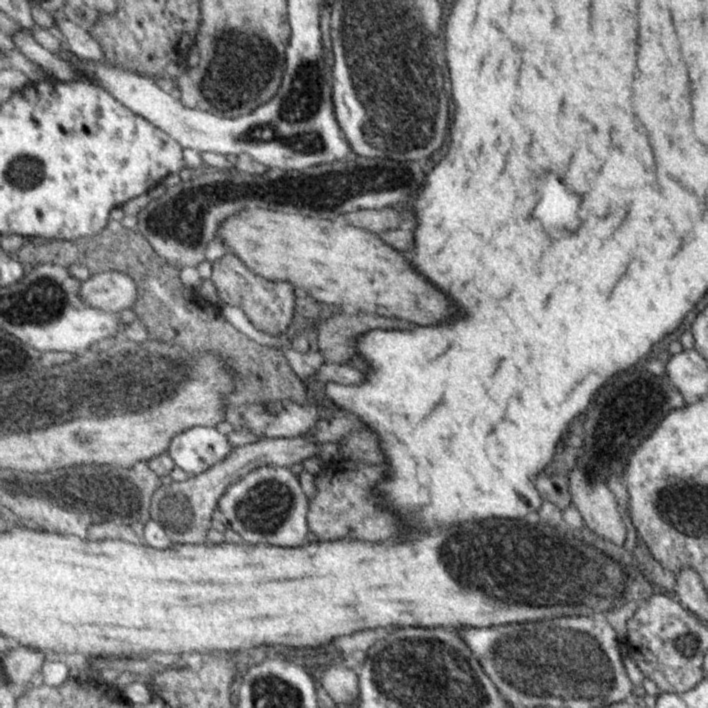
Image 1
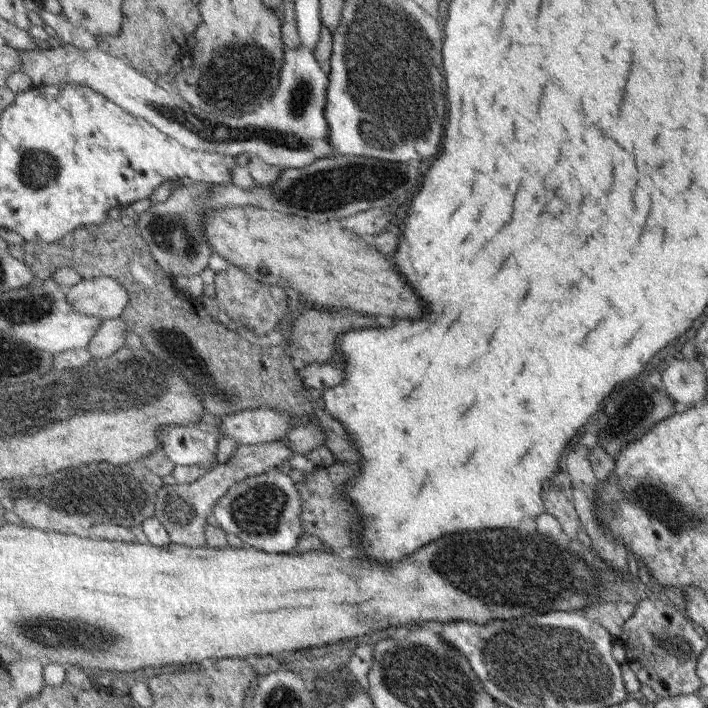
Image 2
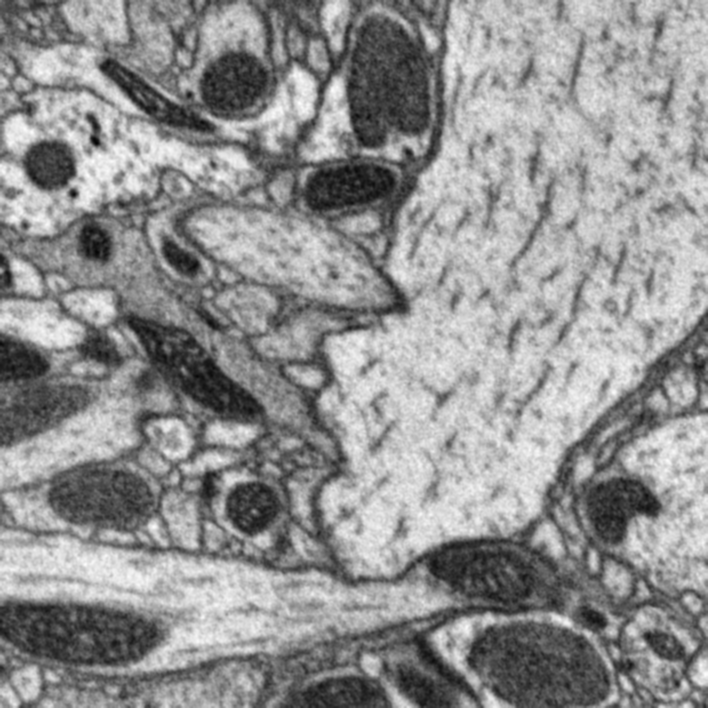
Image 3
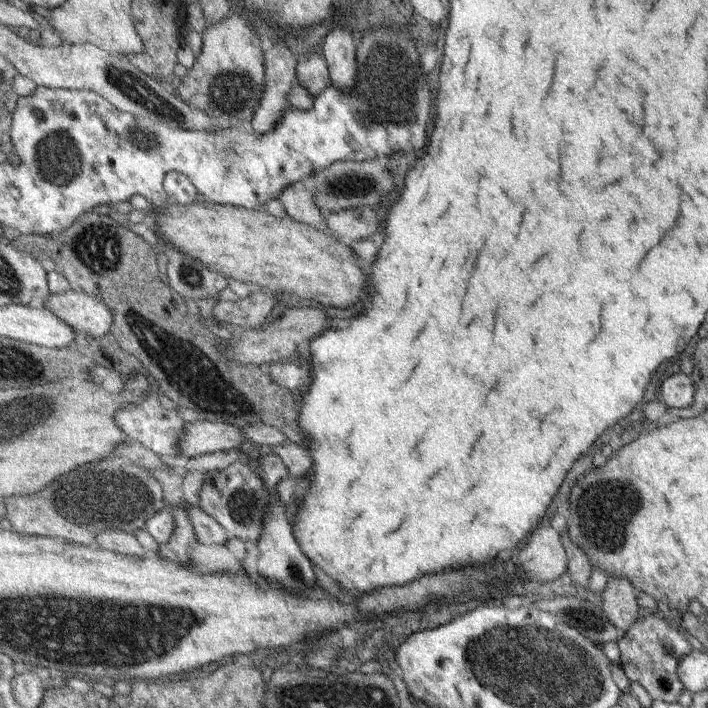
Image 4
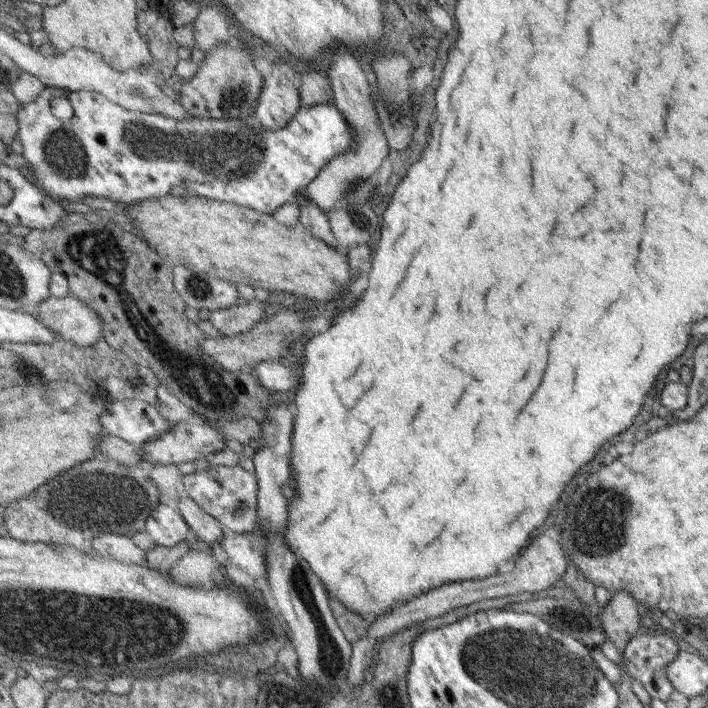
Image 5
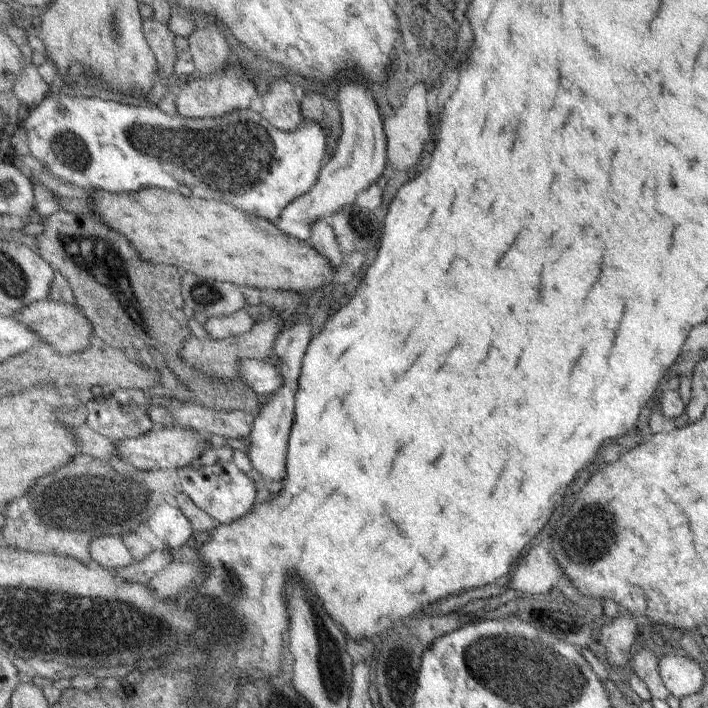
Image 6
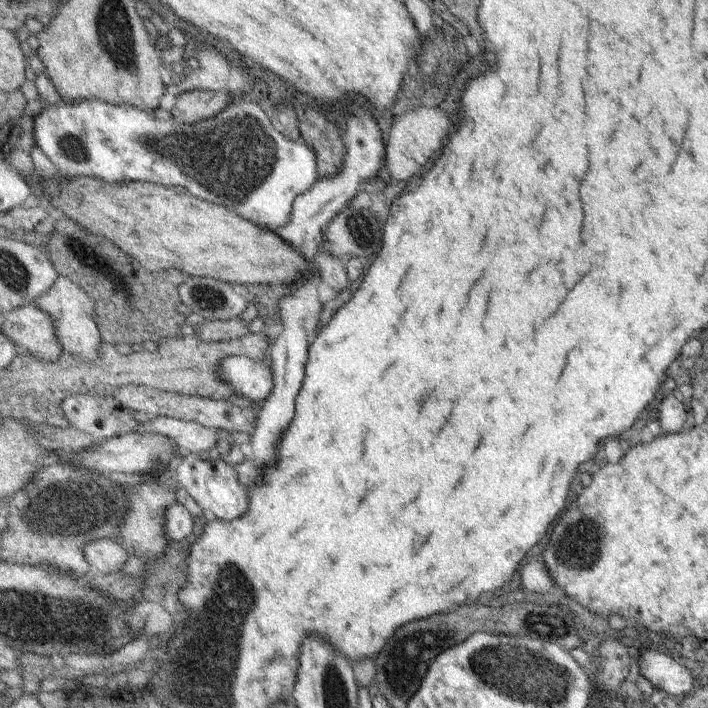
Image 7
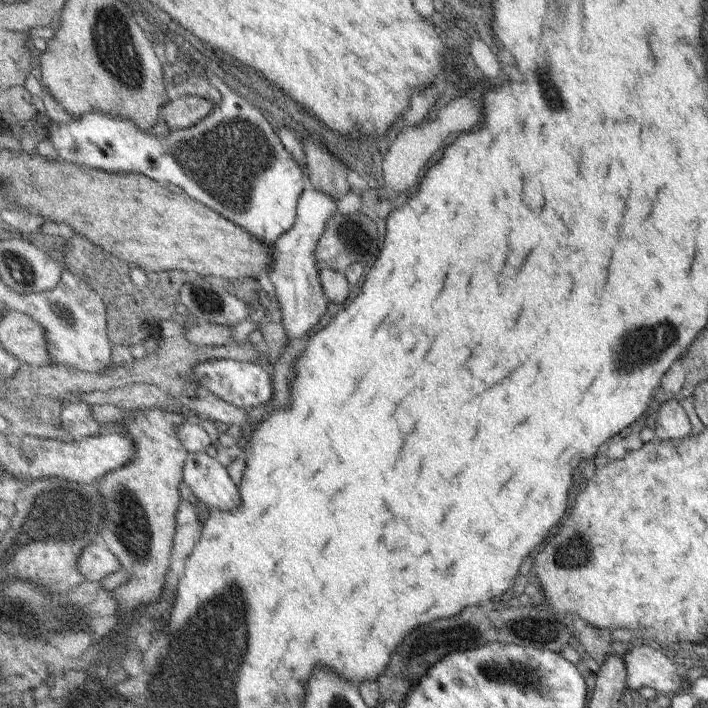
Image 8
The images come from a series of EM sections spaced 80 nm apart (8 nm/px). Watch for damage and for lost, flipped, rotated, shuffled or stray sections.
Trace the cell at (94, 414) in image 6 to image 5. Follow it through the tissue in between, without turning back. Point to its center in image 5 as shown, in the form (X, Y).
(139, 422)

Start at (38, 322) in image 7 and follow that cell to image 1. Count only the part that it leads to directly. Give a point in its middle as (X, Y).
(115, 292)

